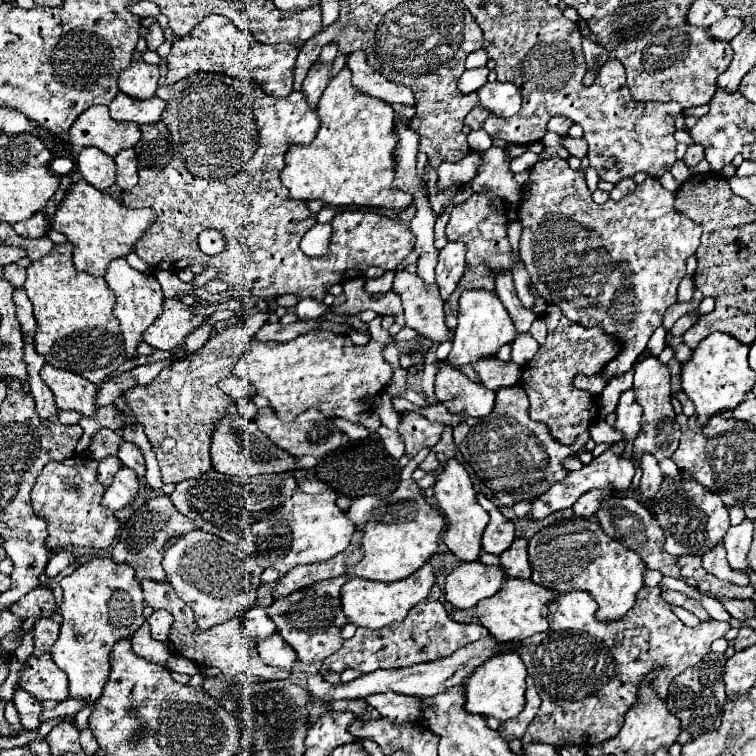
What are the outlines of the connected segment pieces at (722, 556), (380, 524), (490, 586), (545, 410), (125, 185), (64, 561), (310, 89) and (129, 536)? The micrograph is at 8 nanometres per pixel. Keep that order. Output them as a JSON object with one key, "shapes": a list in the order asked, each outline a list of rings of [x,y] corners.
{"shapes":[[[[718,543],[716,547],[712,547],[712,551],[708,551],[708,553],[704,555],[702,567],[704,567],[708,573],[716,575],[718,579],[726,579],[726,581],[732,581],[732,583],[736,583],[736,585],[748,585],[748,583],[750,583],[750,579],[748,579],[744,573],[730,569],[730,565],[728,565],[728,561],[726,561],[726,551],[724,551],[724,545],[722,545],[722,543]]],[[[408,475],[400,481],[400,495],[390,495],[388,499],[364,495],[356,499],[344,513],[362,533],[360,549],[364,553],[362,561],[348,567],[346,573],[350,577],[364,577],[386,583],[404,579],[422,567],[438,551],[436,541],[446,525],[444,517],[432,505],[424,503],[424,495],[416,489],[416,483]]],[[[480,561],[462,563],[446,577],[446,601],[458,609],[474,607],[480,599],[494,595],[504,583],[504,569]]],[[[548,305],[544,319],[548,325],[546,343],[522,367],[520,387],[526,391],[530,399],[530,409],[528,409],[530,417],[534,421],[548,425],[556,441],[564,445],[572,445],[578,439],[578,435],[586,431],[598,417],[596,397],[588,391],[578,391],[572,385],[572,379],[578,373],[584,373],[584,375],[600,373],[602,367],[618,355],[616,351],[620,351],[620,345],[616,339],[608,337],[600,327],[586,329],[578,323],[564,319],[558,305]]],[[[126,149],[116,157],[116,185],[126,191],[138,183],[138,163],[134,149]]],[[[62,549],[62,551],[54,553],[54,557],[50,559],[50,563],[48,563],[48,567],[46,567],[46,575],[48,575],[50,579],[54,579],[54,577],[58,577],[66,567],[70,567],[72,563],[74,563],[72,551],[70,551],[70,549]]],[[[320,61],[312,63],[312,67],[302,83],[302,91],[310,99],[312,107],[316,107],[322,91],[326,89],[326,85],[330,81],[330,67],[332,67],[332,63],[320,63]]],[[[158,495],[154,501],[142,505],[138,513],[134,513],[120,529],[118,543],[112,549],[112,559],[116,563],[128,563],[136,571],[136,579],[154,579],[154,581],[166,581],[164,569],[162,569],[162,551],[166,545],[174,539],[178,539],[182,533],[188,533],[196,529],[176,507],[172,505],[168,495]]]]}

